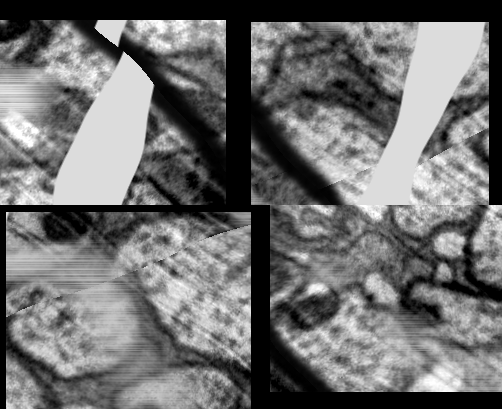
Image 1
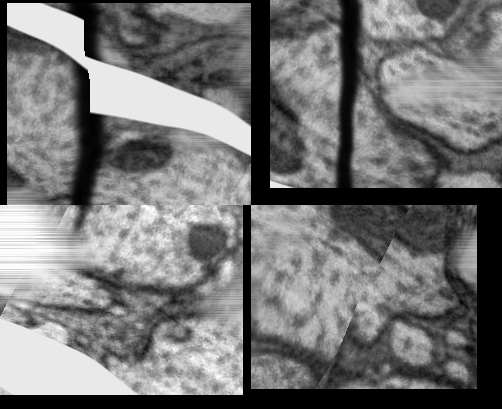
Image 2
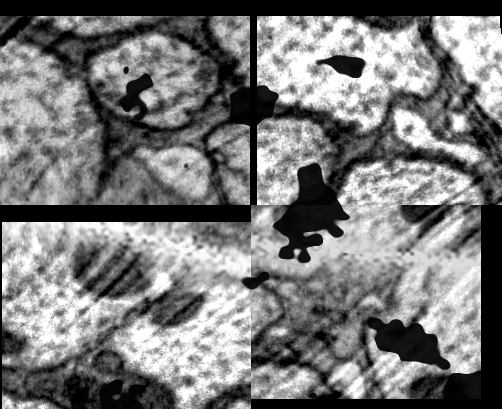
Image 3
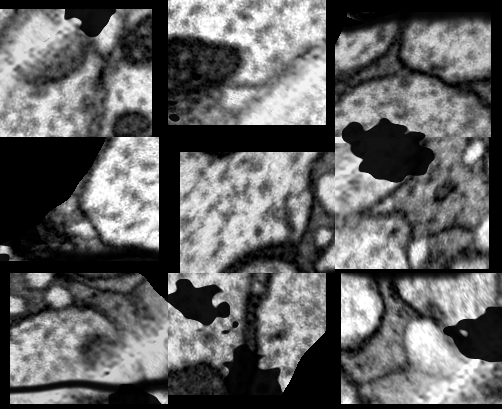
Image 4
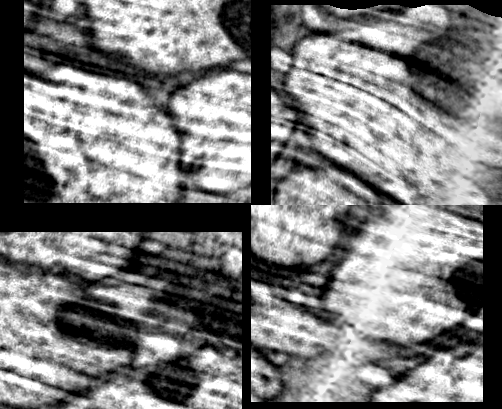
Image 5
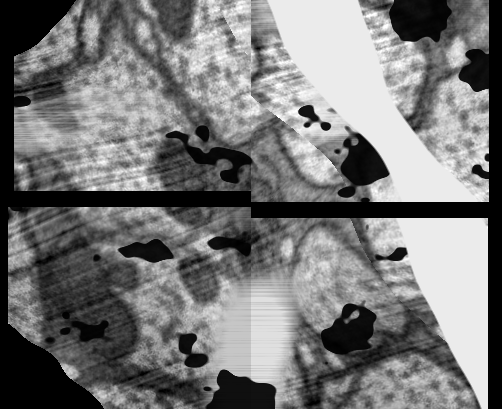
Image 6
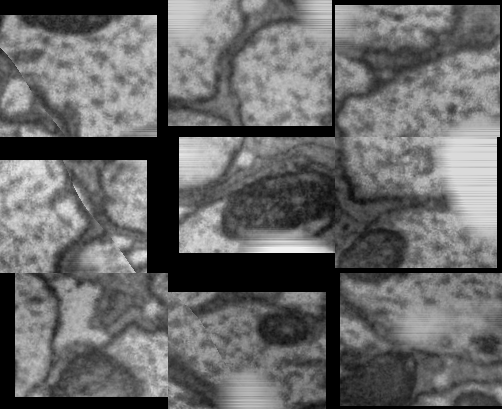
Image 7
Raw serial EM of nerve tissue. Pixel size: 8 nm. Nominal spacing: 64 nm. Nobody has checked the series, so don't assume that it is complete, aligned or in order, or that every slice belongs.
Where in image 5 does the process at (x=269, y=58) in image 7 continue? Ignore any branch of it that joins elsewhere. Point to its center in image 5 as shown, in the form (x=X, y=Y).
(x=241, y=121)

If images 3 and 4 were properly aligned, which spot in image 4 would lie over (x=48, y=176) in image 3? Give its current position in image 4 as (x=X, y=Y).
(x=304, y=21)

